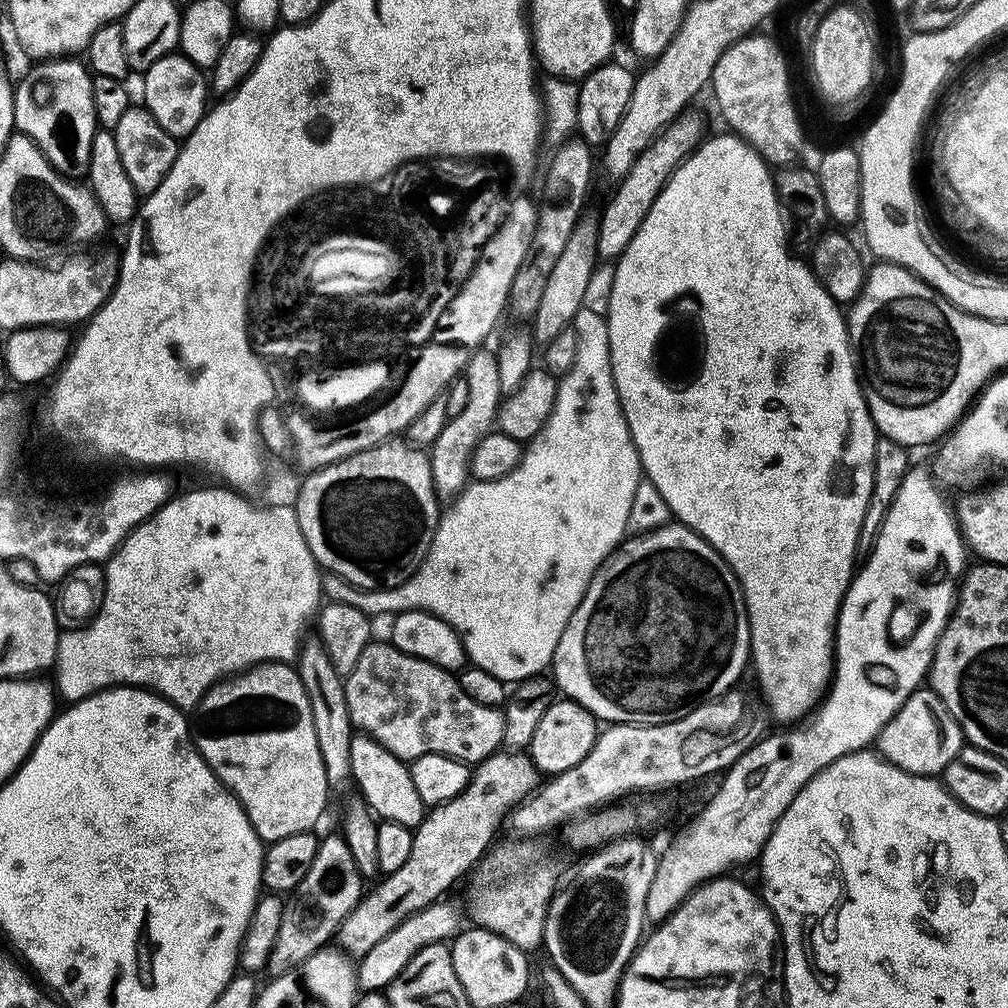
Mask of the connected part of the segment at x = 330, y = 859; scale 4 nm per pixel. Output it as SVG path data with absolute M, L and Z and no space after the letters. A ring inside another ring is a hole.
M336 834L328 838L326 836L320 843L318 855L310 866L310 872L285 901L282 927L268 959L267 975L271 979L276 979L289 971L294 971L315 953L327 947L365 894L366 881L358 870L353 852L343 835Z

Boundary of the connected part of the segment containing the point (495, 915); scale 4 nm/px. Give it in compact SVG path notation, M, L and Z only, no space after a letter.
M520 842L524 844L501 844L497 843L495 847L488 852L483 860L480 861L478 865L478 873L480 872L480 877L477 878L476 882L473 884L472 888L475 891L474 894L470 895L468 898L468 906L472 910L472 921L471 923L477 928L485 928L490 930L494 934L498 934L502 938L506 938L506 942L510 942L514 946L518 946L518 950L532 954L535 953L535 948L539 949L544 943L544 931L546 930L546 914L548 913L548 907L550 902L556 896L556 890L558 887L558 872L555 872L548 864L532 864L532 859L535 858L536 852L534 849L528 845L528 842Z

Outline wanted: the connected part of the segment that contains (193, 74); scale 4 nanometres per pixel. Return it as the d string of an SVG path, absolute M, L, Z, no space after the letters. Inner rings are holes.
M173 54L162 58L162 62L154 62L154 66L143 73L142 80L142 104L152 115L154 122L158 122L158 126L162 126L162 130L166 130L166 134L170 134L175 140L183 142L192 136L210 108L210 84L201 68L194 66L194 62L187 60L183 54Z

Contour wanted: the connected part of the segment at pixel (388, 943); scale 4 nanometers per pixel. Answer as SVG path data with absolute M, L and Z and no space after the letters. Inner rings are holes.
M448 903L432 904L418 914L412 915L398 930L394 930L393 934L390 934L385 941L378 942L377 946L370 950L370 954L361 957L357 967L358 987L361 993L385 991L401 976L402 970L426 946L447 943L463 931L464 925L462 925L462 916L459 910Z

